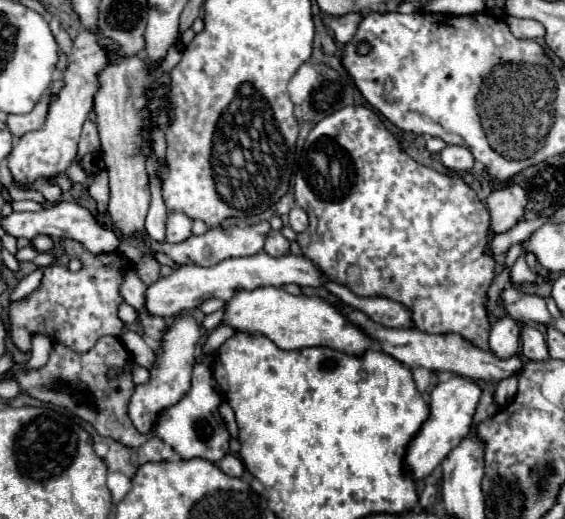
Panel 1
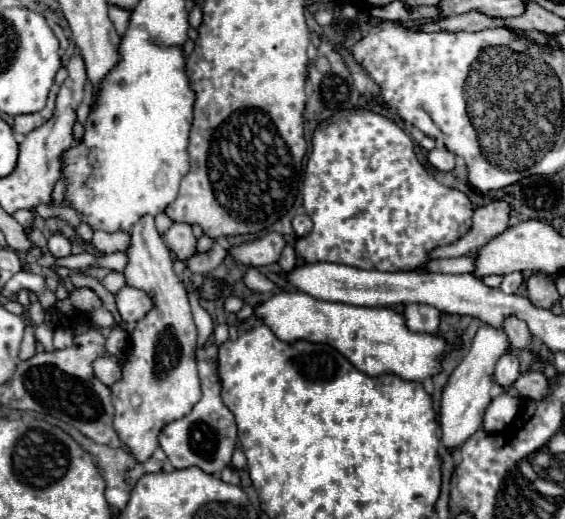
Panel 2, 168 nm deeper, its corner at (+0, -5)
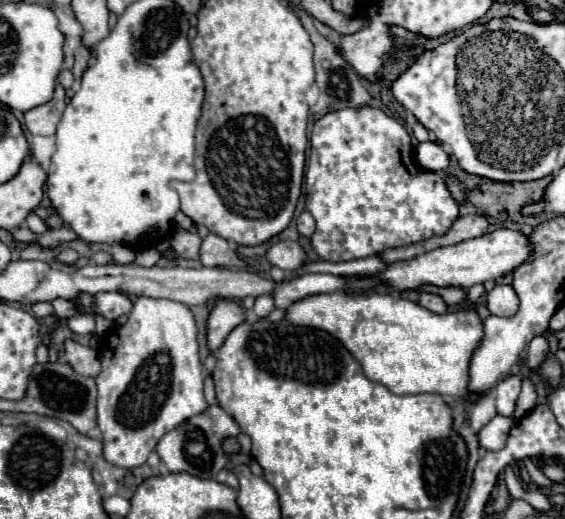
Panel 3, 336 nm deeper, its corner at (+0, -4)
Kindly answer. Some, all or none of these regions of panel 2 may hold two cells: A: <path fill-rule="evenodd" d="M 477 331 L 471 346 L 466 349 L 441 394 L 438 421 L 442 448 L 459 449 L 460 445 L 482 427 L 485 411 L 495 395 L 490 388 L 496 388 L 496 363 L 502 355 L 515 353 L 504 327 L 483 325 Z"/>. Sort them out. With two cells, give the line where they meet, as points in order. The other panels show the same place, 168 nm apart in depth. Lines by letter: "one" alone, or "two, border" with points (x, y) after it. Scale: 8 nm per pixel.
A: one

